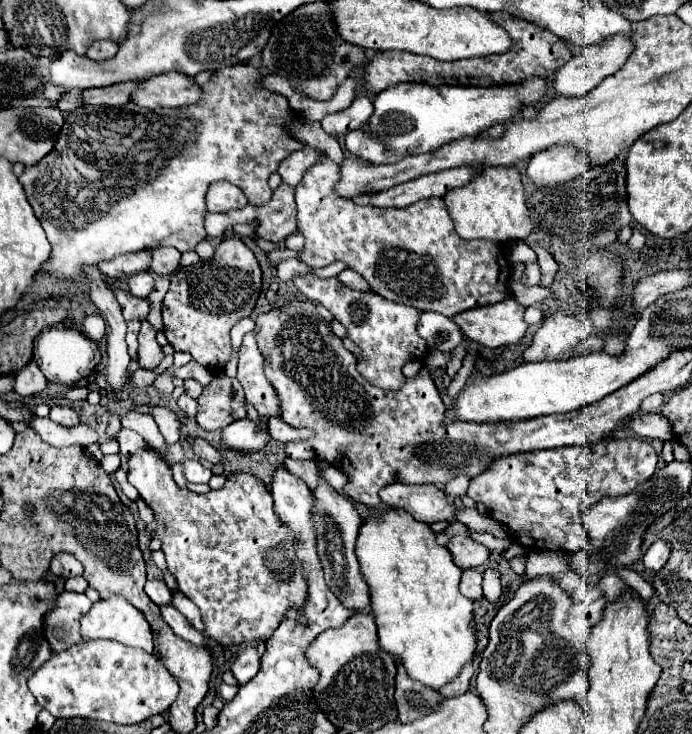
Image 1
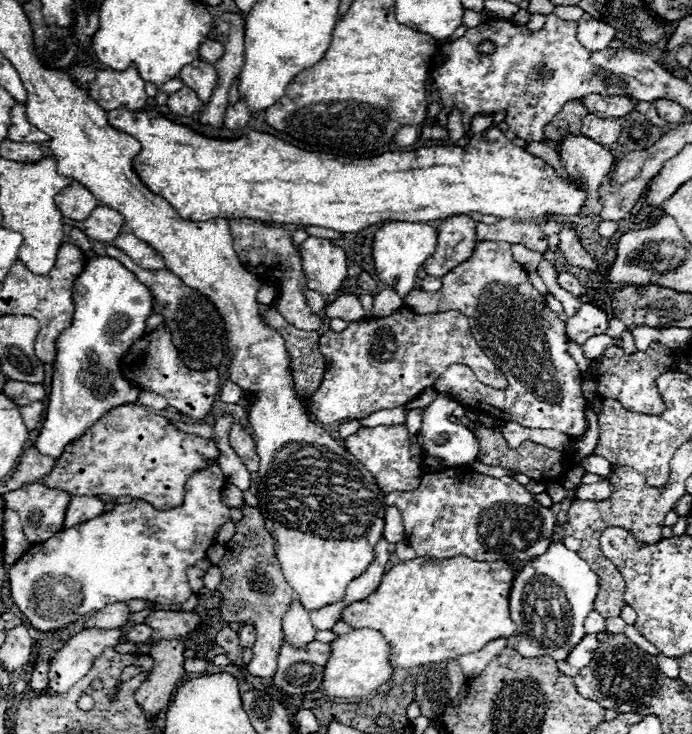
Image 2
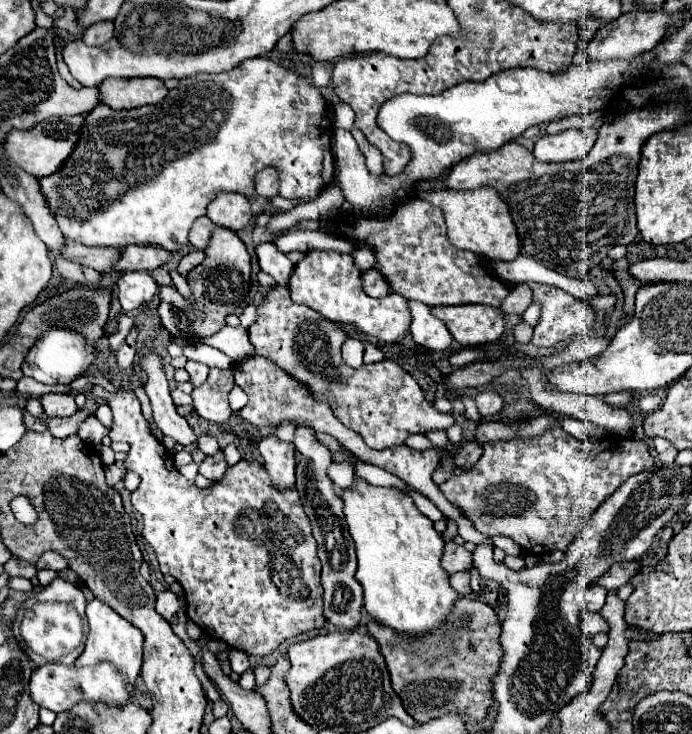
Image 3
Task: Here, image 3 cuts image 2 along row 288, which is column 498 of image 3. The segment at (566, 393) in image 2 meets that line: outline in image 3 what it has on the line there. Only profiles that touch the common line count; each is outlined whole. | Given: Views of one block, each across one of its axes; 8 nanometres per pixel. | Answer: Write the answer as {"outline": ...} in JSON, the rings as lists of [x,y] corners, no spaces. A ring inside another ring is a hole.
{"outline":[[[560,426],[548,428],[544,434],[534,438],[512,438],[488,442],[482,446],[480,460],[466,470],[440,484],[438,488],[446,496],[450,504],[460,508],[460,512],[474,524],[474,528],[484,536],[508,536],[518,542],[530,554],[554,552],[566,548],[574,542],[580,532],[580,522],[584,524],[592,512],[616,492],[620,484],[624,484],[630,476],[640,474],[642,470],[650,470],[654,458],[644,444],[644,440],[632,438],[604,438],[598,442],[578,440],[568,434]]]}

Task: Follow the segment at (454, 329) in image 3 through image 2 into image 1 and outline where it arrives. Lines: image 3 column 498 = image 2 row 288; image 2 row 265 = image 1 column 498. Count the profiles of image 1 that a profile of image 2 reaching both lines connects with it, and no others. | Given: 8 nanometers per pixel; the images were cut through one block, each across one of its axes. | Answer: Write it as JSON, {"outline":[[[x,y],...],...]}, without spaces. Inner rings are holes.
{"outline":[[[514,298],[460,312],[454,316],[454,322],[462,328],[466,338],[488,348],[518,344],[528,330],[524,306]]]}

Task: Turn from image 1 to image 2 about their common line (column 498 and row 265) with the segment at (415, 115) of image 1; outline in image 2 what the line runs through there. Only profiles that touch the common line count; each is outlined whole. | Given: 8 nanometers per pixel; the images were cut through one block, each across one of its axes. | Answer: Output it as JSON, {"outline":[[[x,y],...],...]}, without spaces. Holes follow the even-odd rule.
{"outline":[[[108,256],[90,258],[74,282],[74,320],[56,340],[54,374],[46,420],[36,448],[48,456],[60,456],[66,444],[80,438],[108,410],[138,400],[134,388],[120,370],[130,346],[144,334],[144,322],[152,314],[152,294],[118,260]]]}

